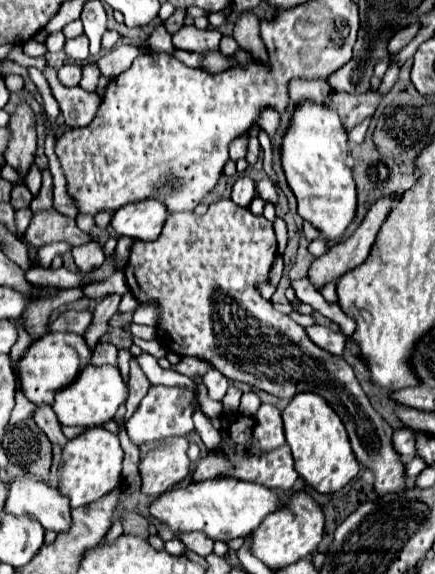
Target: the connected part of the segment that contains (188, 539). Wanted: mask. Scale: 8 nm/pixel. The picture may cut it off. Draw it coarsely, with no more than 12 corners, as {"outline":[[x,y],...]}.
{"outline":[[179,532],[185,548],[207,556],[213,540],[203,532]]}

